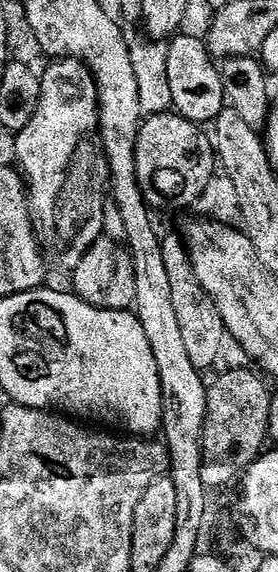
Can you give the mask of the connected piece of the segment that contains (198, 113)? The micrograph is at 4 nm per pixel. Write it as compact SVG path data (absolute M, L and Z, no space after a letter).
M184 33L175 35L169 41L167 76L172 94L172 108L181 118L197 124L209 124L226 106L224 83L219 67L208 53L205 41L200 36Z

